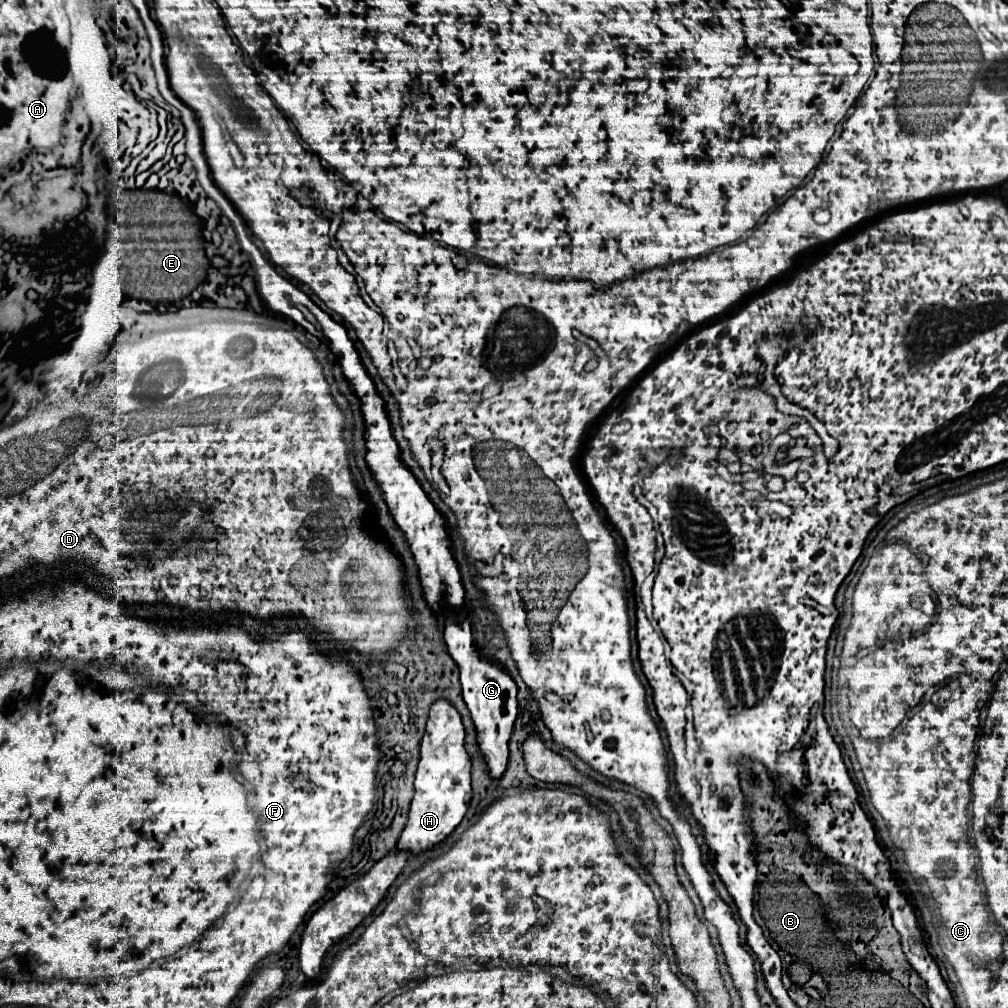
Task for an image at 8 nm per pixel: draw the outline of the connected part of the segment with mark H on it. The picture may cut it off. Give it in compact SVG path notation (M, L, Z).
M435 700L425 736L421 740L421 760L415 774L415 796L409 810L407 826L397 842L399 850L411 850L415 854L445 840L455 826L463 820L471 800L471 758L465 750L465 730L457 708L451 702Z

